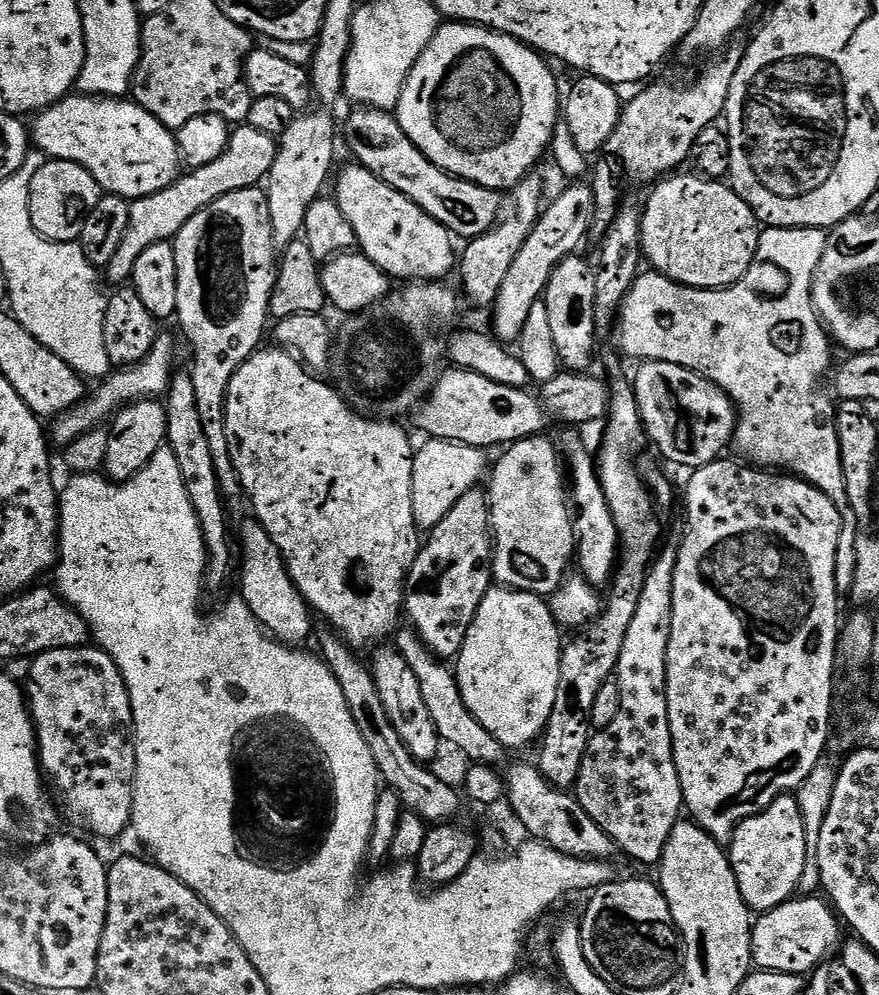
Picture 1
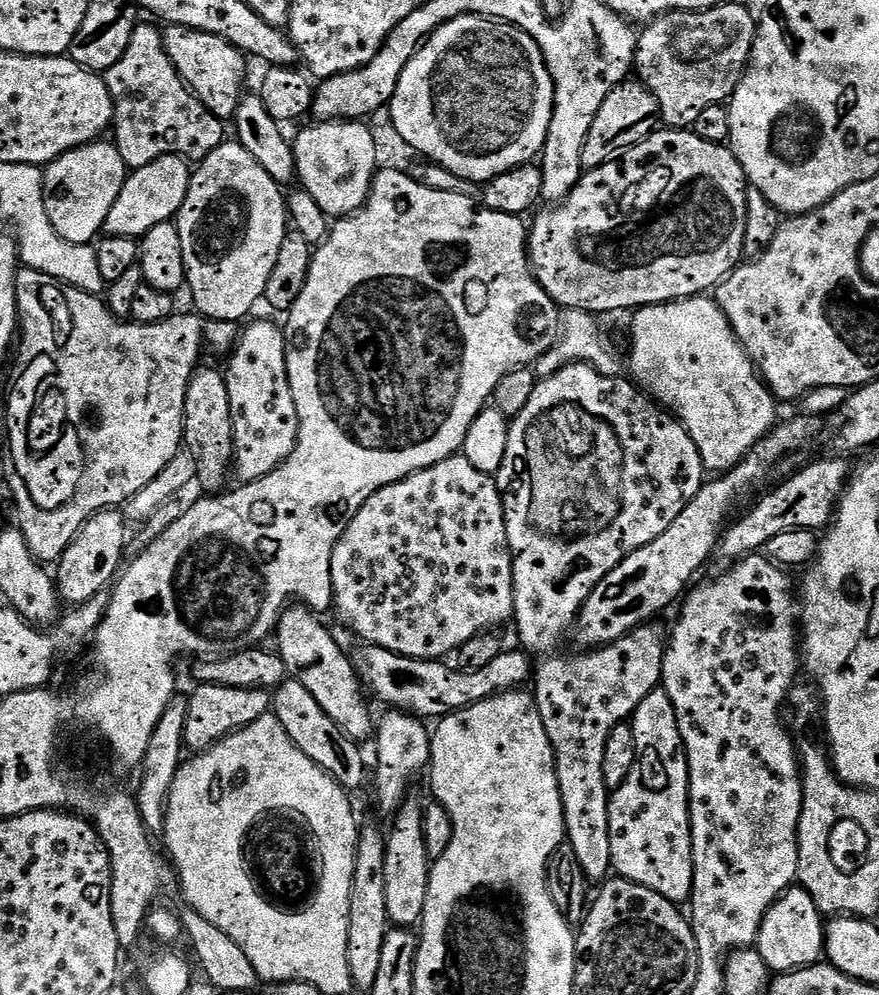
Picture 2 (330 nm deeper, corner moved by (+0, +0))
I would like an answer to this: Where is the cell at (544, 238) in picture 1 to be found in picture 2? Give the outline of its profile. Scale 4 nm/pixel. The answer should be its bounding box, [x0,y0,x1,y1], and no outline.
[582,82,660,170]

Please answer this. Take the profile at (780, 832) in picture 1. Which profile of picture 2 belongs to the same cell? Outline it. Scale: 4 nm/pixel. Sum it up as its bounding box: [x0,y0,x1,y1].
[755,890,826,974]

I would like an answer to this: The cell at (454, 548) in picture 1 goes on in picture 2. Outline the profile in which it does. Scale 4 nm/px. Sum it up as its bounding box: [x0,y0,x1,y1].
[374,710,432,818]

